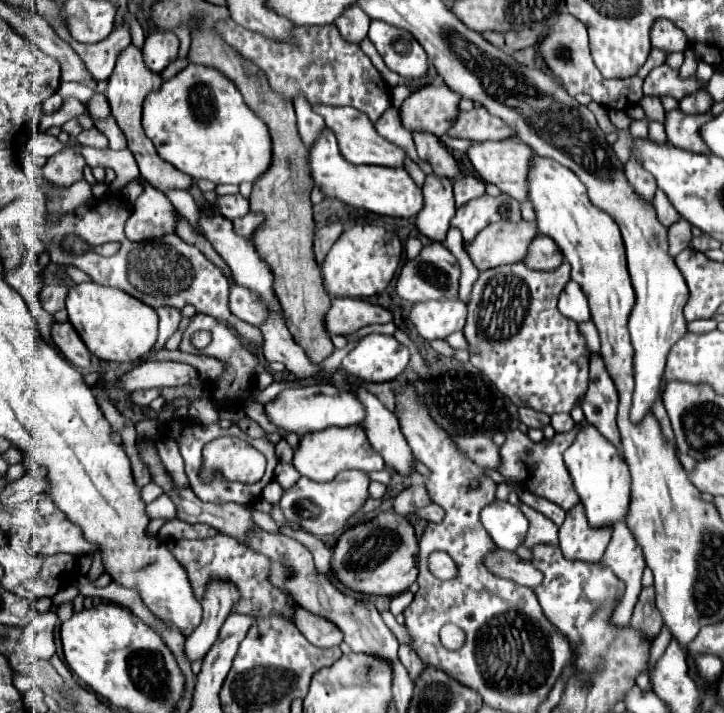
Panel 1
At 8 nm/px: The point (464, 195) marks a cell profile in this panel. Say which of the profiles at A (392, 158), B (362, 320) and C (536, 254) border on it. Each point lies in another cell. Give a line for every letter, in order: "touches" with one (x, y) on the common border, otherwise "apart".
A: apart
B: apart
C: apart

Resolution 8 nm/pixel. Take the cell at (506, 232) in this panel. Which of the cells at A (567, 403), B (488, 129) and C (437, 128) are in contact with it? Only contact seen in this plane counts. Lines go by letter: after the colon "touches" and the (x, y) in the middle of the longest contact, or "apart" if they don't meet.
A: touches (501, 265)
B: apart
C: apart

